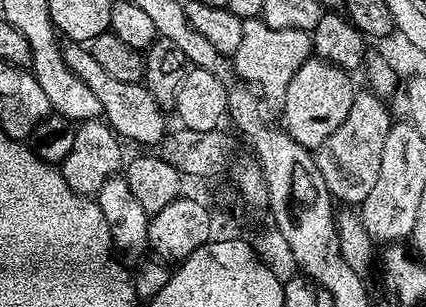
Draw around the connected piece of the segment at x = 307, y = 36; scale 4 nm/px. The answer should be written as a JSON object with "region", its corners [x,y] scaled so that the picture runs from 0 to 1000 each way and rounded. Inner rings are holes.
{"region":[[[613,59],[570,68],[566,140],[547,186],[554,251],[568,270],[606,293],[620,316],[660,332],[688,267],[688,241],[707,228],[716,199],[732,192],[739,153],[730,107],[716,98],[641,98]]]}

